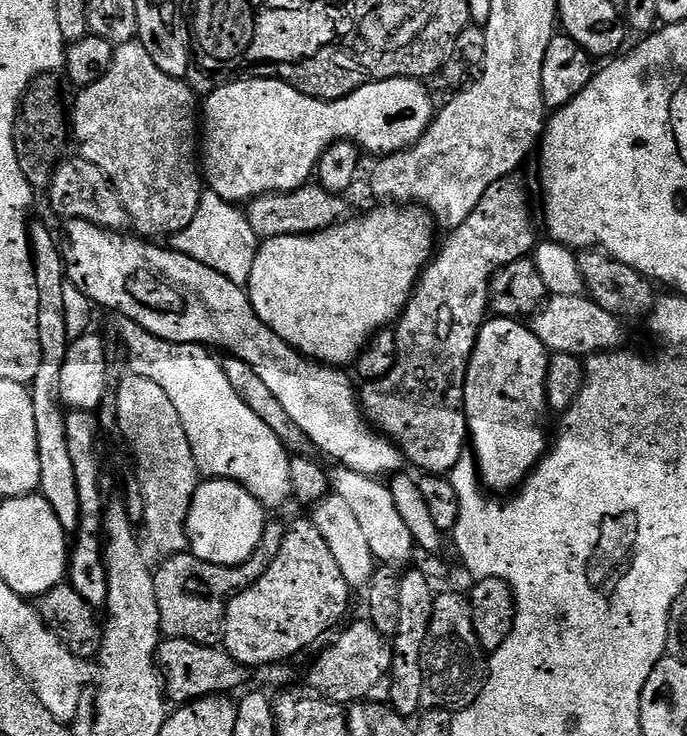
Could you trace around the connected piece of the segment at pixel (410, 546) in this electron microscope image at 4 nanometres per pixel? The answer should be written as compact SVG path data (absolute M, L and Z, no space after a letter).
M343 466L333 467L330 477L331 491L350 502L350 507L353 508L377 561L384 566L401 566L400 564L404 563L407 565L407 560L411 558L412 552L414 553L414 541L410 534L410 526L402 522L402 514L394 504L391 487L375 476L367 476Z

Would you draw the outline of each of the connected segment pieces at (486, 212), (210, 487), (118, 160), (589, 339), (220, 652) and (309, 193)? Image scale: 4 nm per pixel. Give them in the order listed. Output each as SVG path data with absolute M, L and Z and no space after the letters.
M520 174L504 176L498 182L494 182L494 186L490 186L490 190L486 190L486 194L482 194L482 202L478 202L478 206L474 206L470 218L466 218L466 222L462 222L462 226L451 229L447 235L448 237L444 240L444 249L441 252L439 249L428 267L425 268L423 275L420 276L419 283L416 284L415 292L408 300L407 308L404 309L398 323L395 325L396 364L392 367L392 373L380 380L371 381L370 386L365 387L368 389L362 392L362 407L367 419L400 449L409 465L413 464L414 467L421 468L419 471L424 474L451 473L452 468L466 454L466 445L469 443L470 437L468 434L468 416L464 413L464 388L468 384L468 363L472 357L476 339L482 330L484 321L489 319L490 316L490 285L492 279L495 278L500 269L531 257L538 243L536 224L532 221L532 208L528 205L527 182L520 177Z
M205 479L198 486L188 515L188 546L191 555L211 564L225 564L231 568L245 564L262 542L266 523L266 509L243 484L233 480Z
M139 39L117 44L114 49L113 60L102 78L76 92L76 100L74 96L70 108L70 132L75 147L76 144L80 147L79 155L98 166L122 198L131 227L144 238L171 238L190 226L200 205L202 168L197 160L198 96L187 79L162 74Z
M587 295L552 296L530 320L532 333L553 353L577 358L619 349L624 340L624 328L620 324L623 324L621 317L602 310Z
M171 638L161 643L158 667L162 673L167 699L176 706L191 704L193 700L232 694L228 692L242 687L250 676L249 669L239 664L230 653L224 651L223 647Z
M309 182L303 184L300 188L296 188L293 192L271 192L265 196L257 196L247 205L246 215L254 234L261 241L270 238L282 238L283 236L309 236L312 232L321 232L327 228L332 228L349 215L348 204L344 200L347 199L343 195L328 192L320 187L319 183Z

